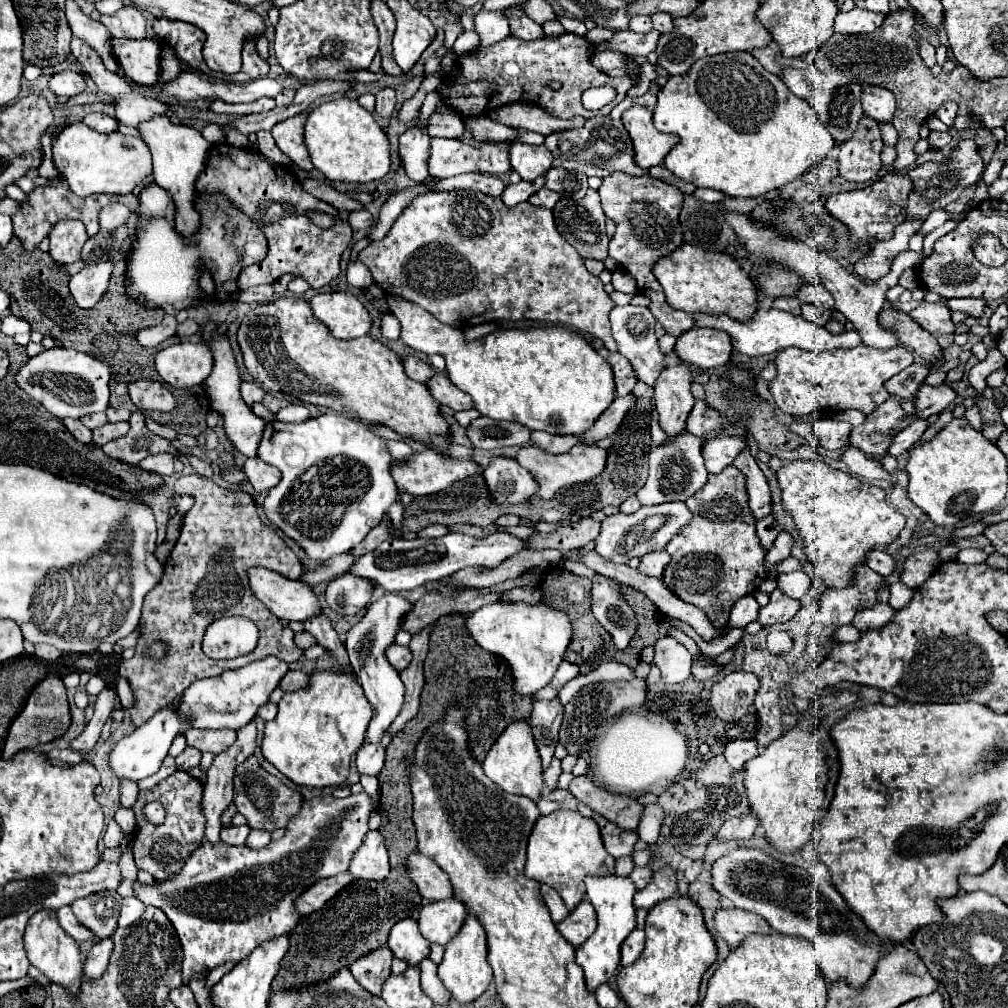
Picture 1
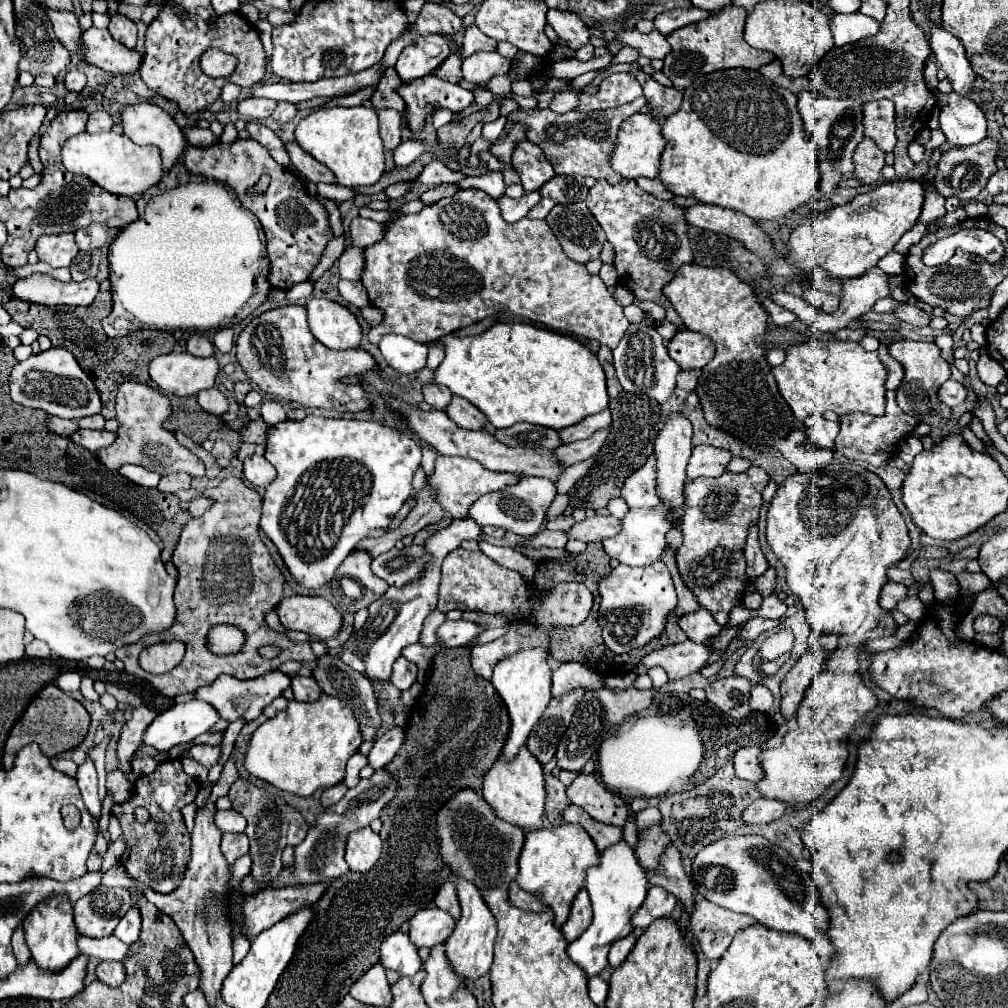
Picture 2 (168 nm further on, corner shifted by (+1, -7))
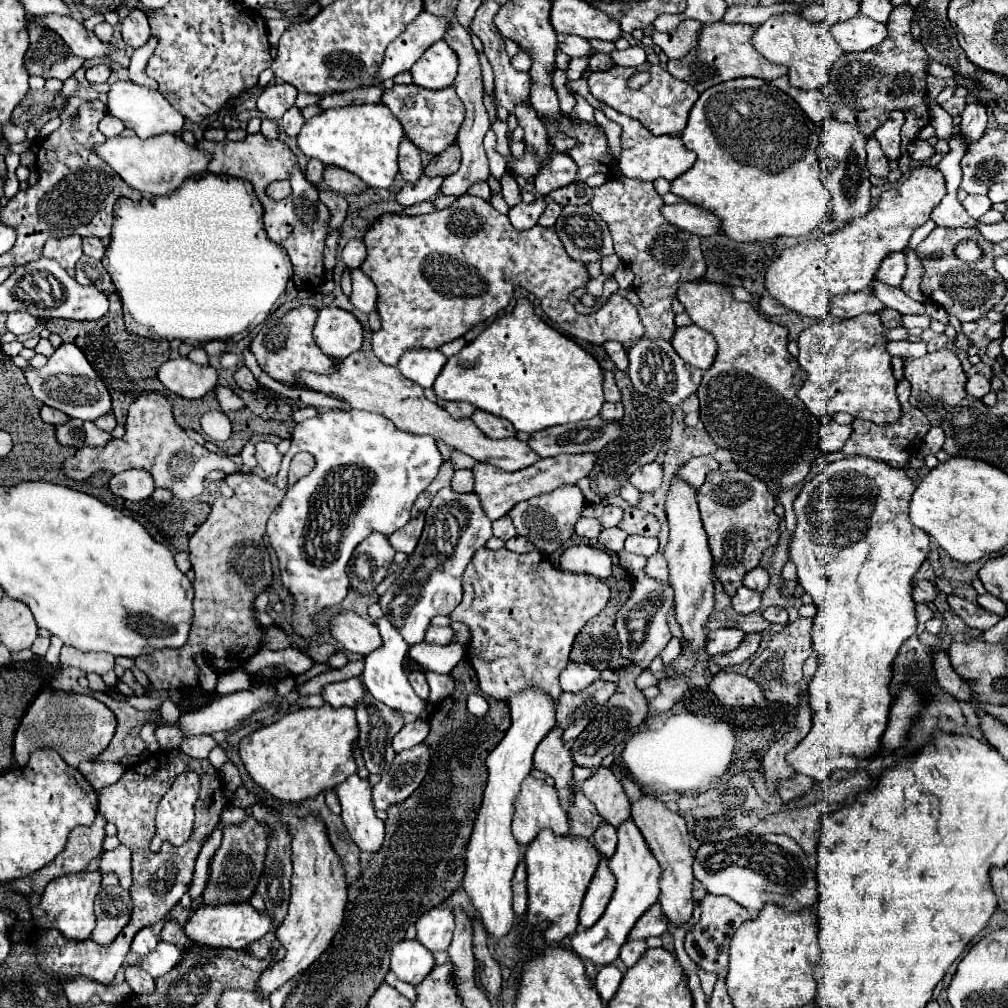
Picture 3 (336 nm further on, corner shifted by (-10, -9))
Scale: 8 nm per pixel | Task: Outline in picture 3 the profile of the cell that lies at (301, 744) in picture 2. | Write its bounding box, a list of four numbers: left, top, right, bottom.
[240,703,358,801]

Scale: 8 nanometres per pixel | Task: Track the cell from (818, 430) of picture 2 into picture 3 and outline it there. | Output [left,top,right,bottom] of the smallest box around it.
[818,421,852,451]

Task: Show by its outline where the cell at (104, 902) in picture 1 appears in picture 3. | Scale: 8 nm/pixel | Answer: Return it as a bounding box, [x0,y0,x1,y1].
[92,885,132,945]

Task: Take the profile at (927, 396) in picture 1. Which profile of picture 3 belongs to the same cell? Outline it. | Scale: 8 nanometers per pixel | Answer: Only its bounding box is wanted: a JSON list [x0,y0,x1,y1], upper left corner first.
[966,375,990,399]

